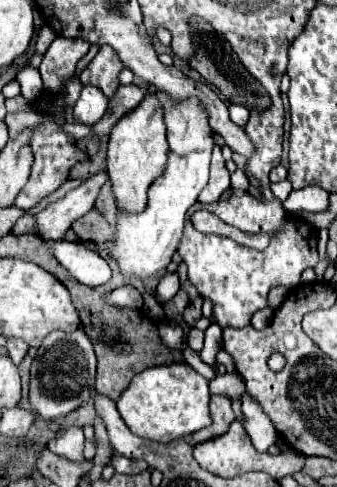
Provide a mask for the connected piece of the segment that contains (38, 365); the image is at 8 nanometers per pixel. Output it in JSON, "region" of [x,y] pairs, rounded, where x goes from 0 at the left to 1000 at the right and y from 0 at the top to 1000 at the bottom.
{"region":[[[243,678],[226,682],[148,682],[113,715],[113,735],[89,756],[89,834],[131,862],[166,862],[226,842],[279,801],[285,727],[273,702]]]}

